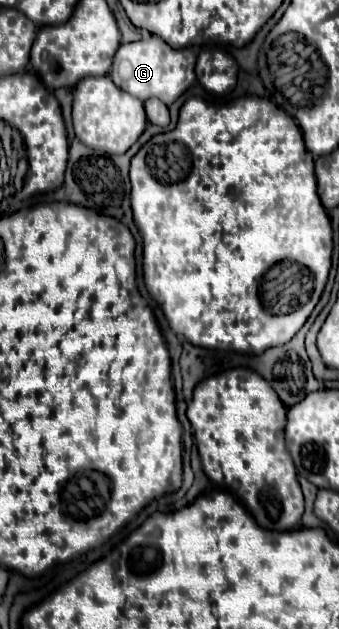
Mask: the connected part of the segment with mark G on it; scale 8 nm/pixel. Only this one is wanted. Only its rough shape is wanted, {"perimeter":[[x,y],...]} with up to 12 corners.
{"perimeter":[[147,34],[119,46],[109,76],[171,106],[195,82],[191,48]]}

